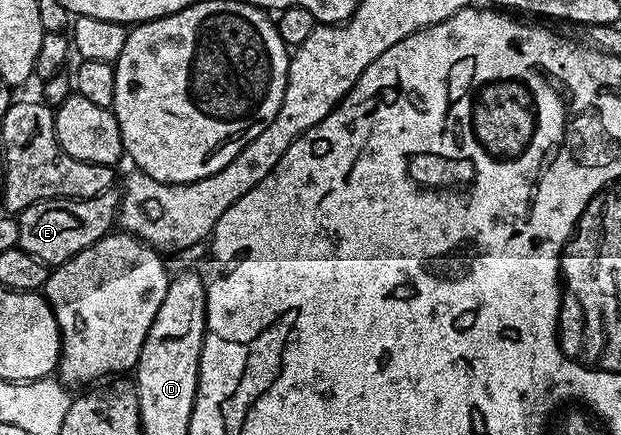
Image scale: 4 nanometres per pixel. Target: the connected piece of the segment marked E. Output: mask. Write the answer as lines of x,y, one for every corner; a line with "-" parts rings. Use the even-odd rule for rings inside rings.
115,189
97,198
51,198
30,204
18,216
19,249
49,268
58,267
109,233
117,225
119,208
120,194

